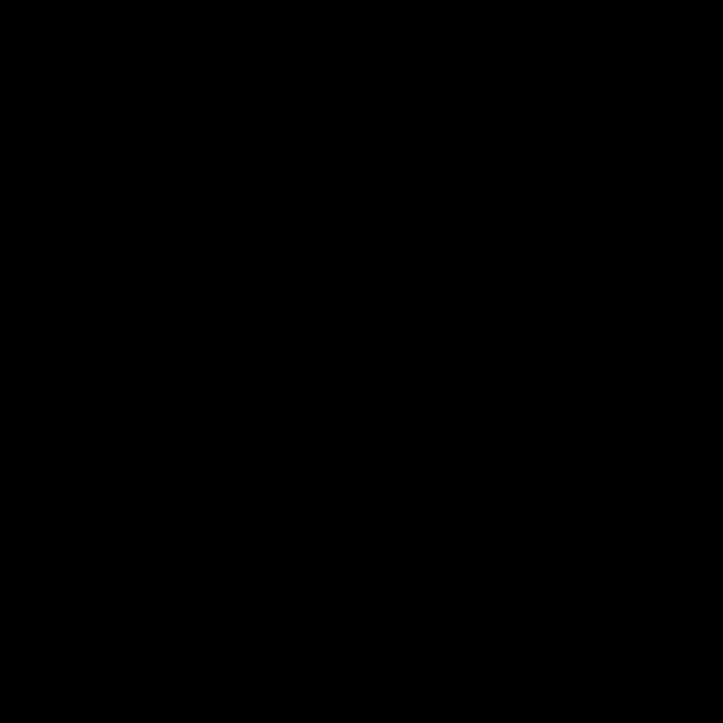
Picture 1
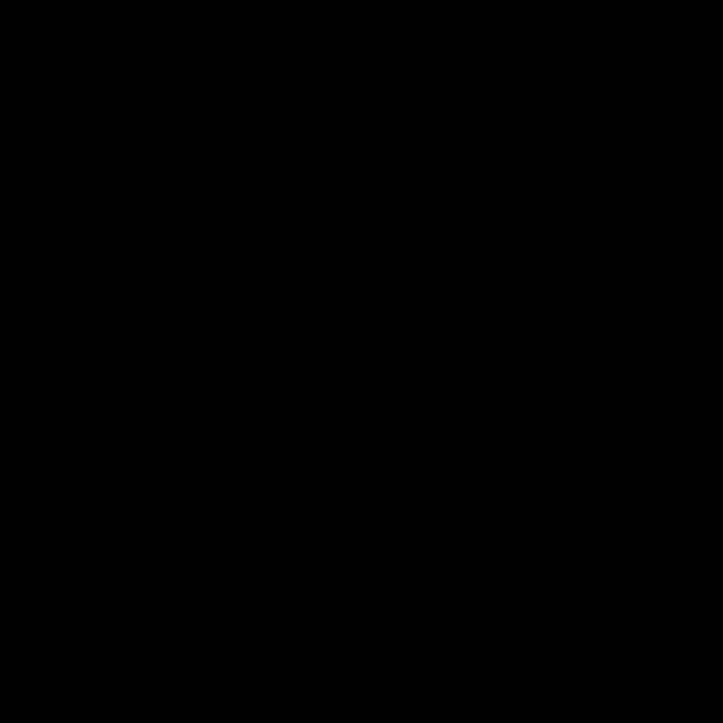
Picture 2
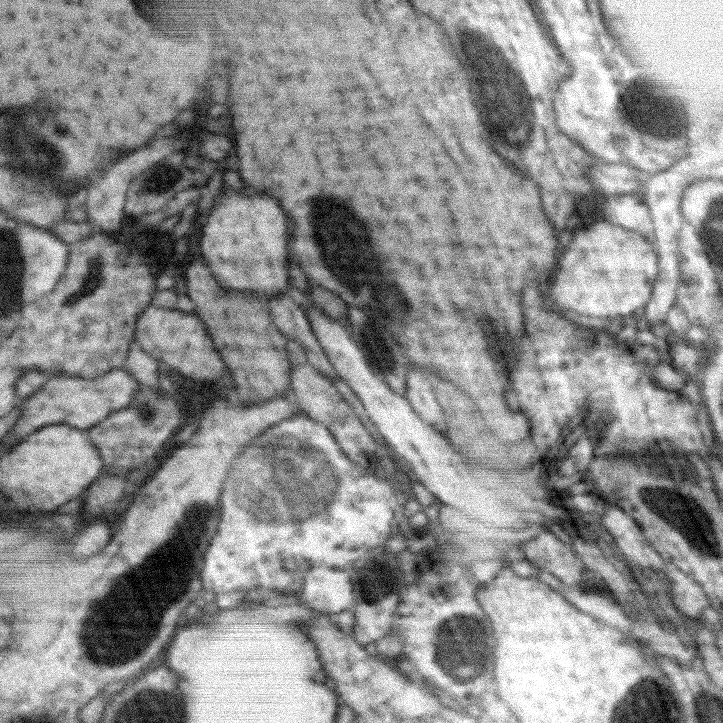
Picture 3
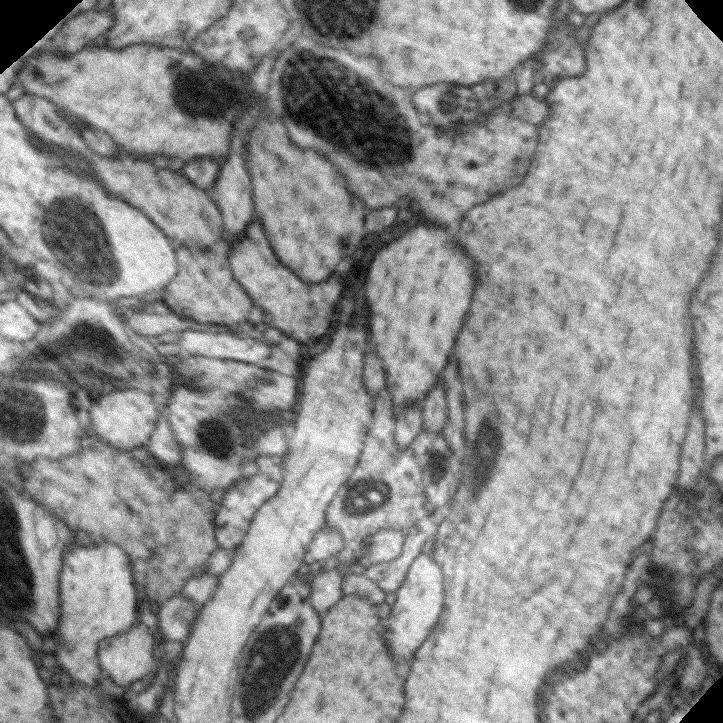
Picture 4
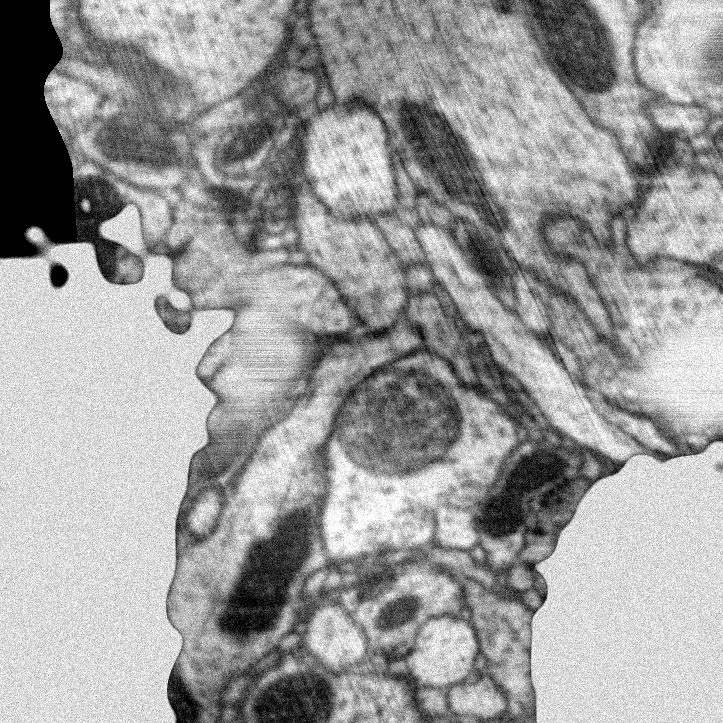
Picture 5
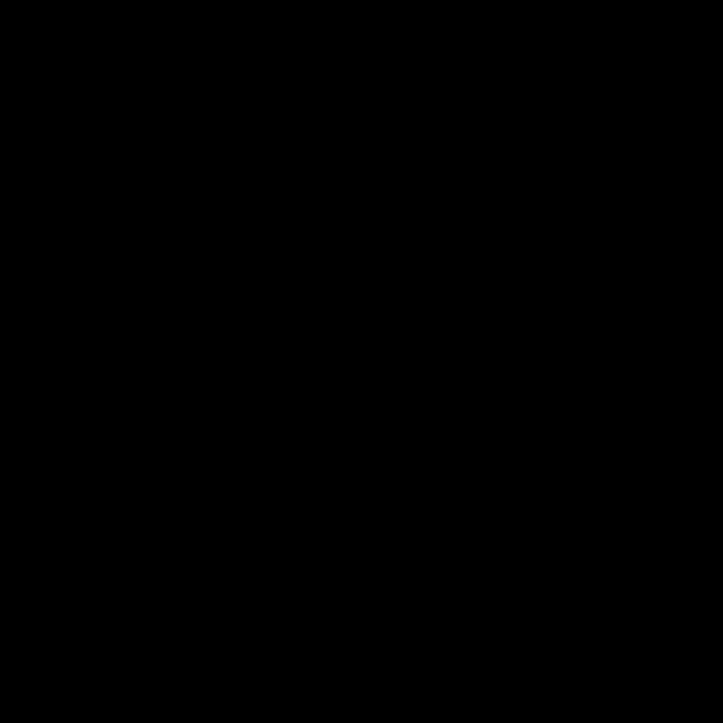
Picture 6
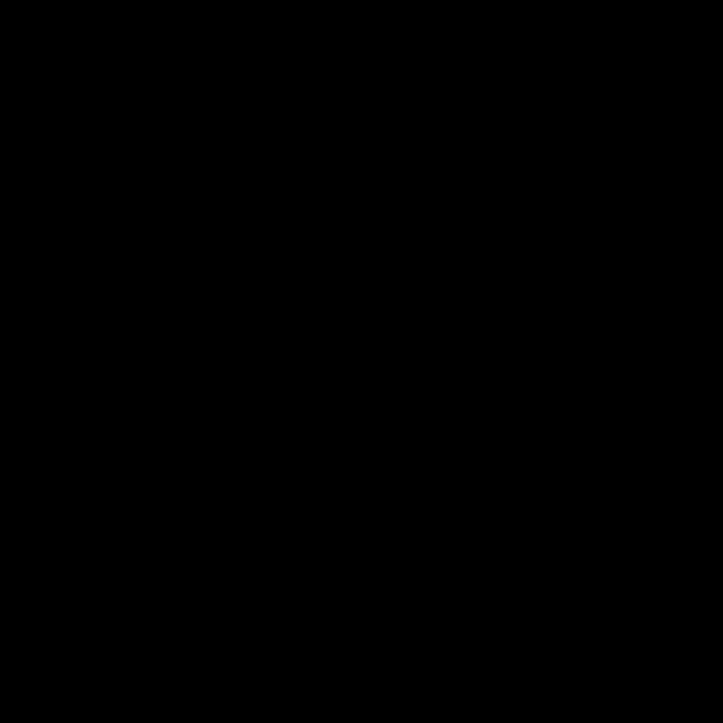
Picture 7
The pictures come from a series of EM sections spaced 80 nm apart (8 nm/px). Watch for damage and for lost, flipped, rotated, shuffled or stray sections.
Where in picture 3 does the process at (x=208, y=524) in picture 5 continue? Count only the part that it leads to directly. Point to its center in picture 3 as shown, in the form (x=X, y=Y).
(x=94, y=537)

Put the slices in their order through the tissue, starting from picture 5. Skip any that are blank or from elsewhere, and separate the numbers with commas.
5, 3, 4

